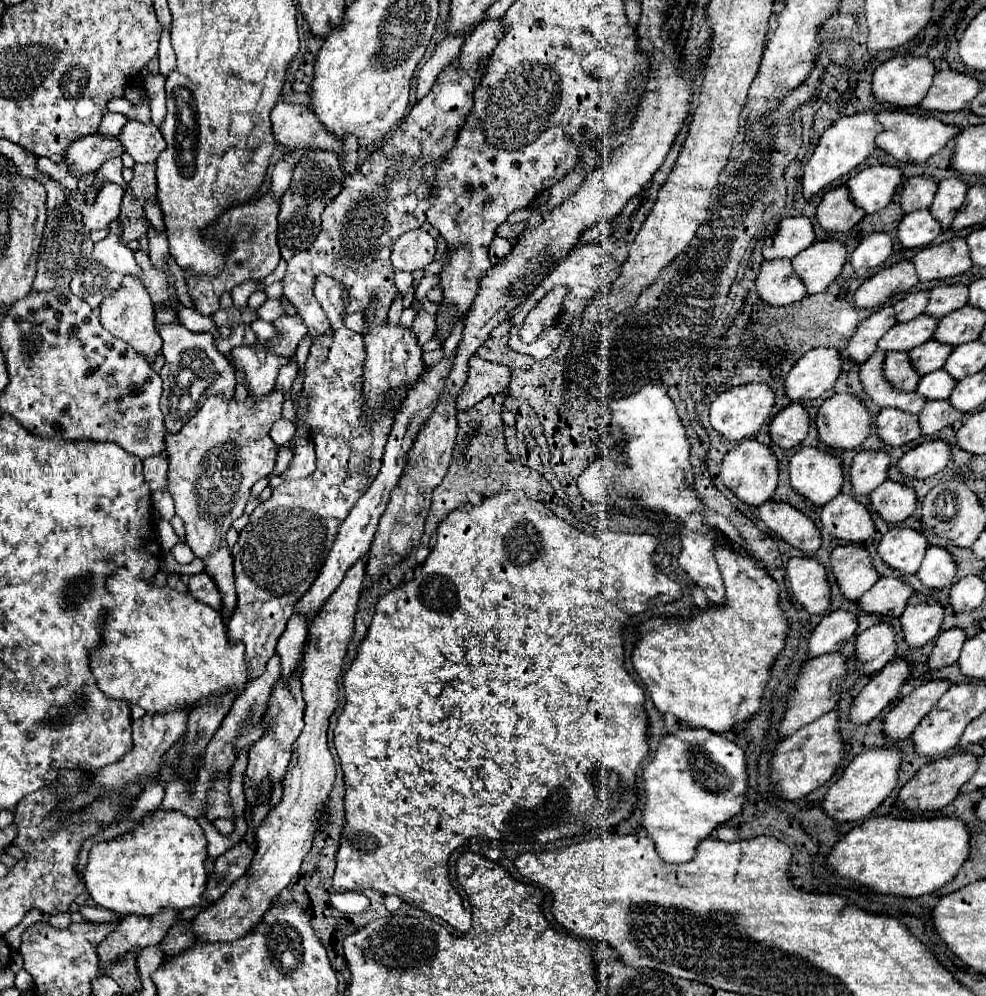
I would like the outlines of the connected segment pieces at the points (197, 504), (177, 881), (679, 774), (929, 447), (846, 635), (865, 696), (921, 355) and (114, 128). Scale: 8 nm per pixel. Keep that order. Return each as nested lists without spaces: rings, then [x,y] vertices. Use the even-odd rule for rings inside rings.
[[[277,390],[261,400],[247,398],[245,404],[211,396],[201,410],[175,436],[165,436],[165,450],[169,458],[167,490],[175,500],[175,512],[185,524],[187,544],[197,558],[205,558],[205,572],[213,576],[223,596],[223,606],[233,610],[237,602],[233,560],[225,548],[225,532],[235,518],[243,514],[251,486],[273,474],[277,446],[269,436],[271,426],[281,418],[285,396]],[[207,480],[209,494],[199,492],[197,482]]]
[[[157,808],[145,818],[141,818],[141,822],[131,832],[117,836],[115,840],[93,844],[89,850],[89,860],[85,864],[83,882],[95,904],[123,916],[129,914],[153,916],[165,906],[175,910],[183,910],[189,906],[207,906],[207,902],[203,900],[205,882],[207,882],[207,872],[203,866],[205,858],[207,858],[207,840],[197,820],[177,810]]]
[[[679,724],[675,732],[661,736],[653,762],[649,762],[649,766],[643,770],[643,790],[645,790],[645,808],[641,816],[641,826],[655,842],[659,858],[671,864],[689,862],[699,840],[707,838],[717,826],[721,826],[723,822],[741,812],[741,804],[747,792],[745,754],[735,742],[727,740],[723,734]]]
[[[943,440],[923,442],[923,444],[911,448],[909,452],[905,452],[899,458],[897,468],[905,478],[925,480],[925,478],[931,478],[933,474],[941,472],[947,466],[949,454],[951,454],[951,448]]]
[[[837,610],[827,614],[815,626],[811,638],[807,640],[807,658],[839,652],[843,644],[855,636],[855,630],[857,630],[857,620],[851,612]]]
[[[893,660],[877,676],[873,676],[867,686],[863,686],[859,696],[853,698],[853,704],[849,708],[851,724],[867,724],[891,702],[895,702],[903,680],[909,678],[909,672],[911,670],[907,660]]]
[[[925,342],[923,346],[917,346],[915,350],[909,352],[911,364],[915,366],[915,370],[919,372],[919,376],[925,376],[929,372],[935,372],[943,366],[943,362],[949,358],[951,354],[951,346],[947,344],[939,344],[939,342]]]
[[[107,112],[107,114],[103,116],[103,120],[101,120],[101,126],[105,126],[105,130],[99,128],[97,132],[103,134],[103,136],[117,136],[125,122],[127,122],[125,116],[121,116],[121,114],[113,114],[113,112]]]

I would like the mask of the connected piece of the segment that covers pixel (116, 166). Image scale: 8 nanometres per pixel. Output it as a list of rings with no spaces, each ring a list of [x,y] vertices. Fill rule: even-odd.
[[[120,156],[105,162],[95,175],[93,185],[96,189],[96,193],[102,189],[105,178],[112,178],[114,179],[114,183],[123,186],[123,188],[127,188],[127,184],[125,184],[122,178],[122,168],[123,164]]]

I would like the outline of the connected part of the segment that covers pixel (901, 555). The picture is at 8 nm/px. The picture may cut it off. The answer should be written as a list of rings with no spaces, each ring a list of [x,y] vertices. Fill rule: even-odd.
[[[891,528],[879,542],[881,560],[899,576],[911,576],[919,570],[927,550],[927,540],[911,528]]]

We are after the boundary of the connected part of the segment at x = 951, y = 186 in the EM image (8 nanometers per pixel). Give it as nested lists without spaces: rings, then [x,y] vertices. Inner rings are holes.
[[[947,178],[939,184],[935,200],[931,204],[931,214],[941,224],[941,230],[949,230],[951,222],[965,200],[967,184],[959,178]]]

